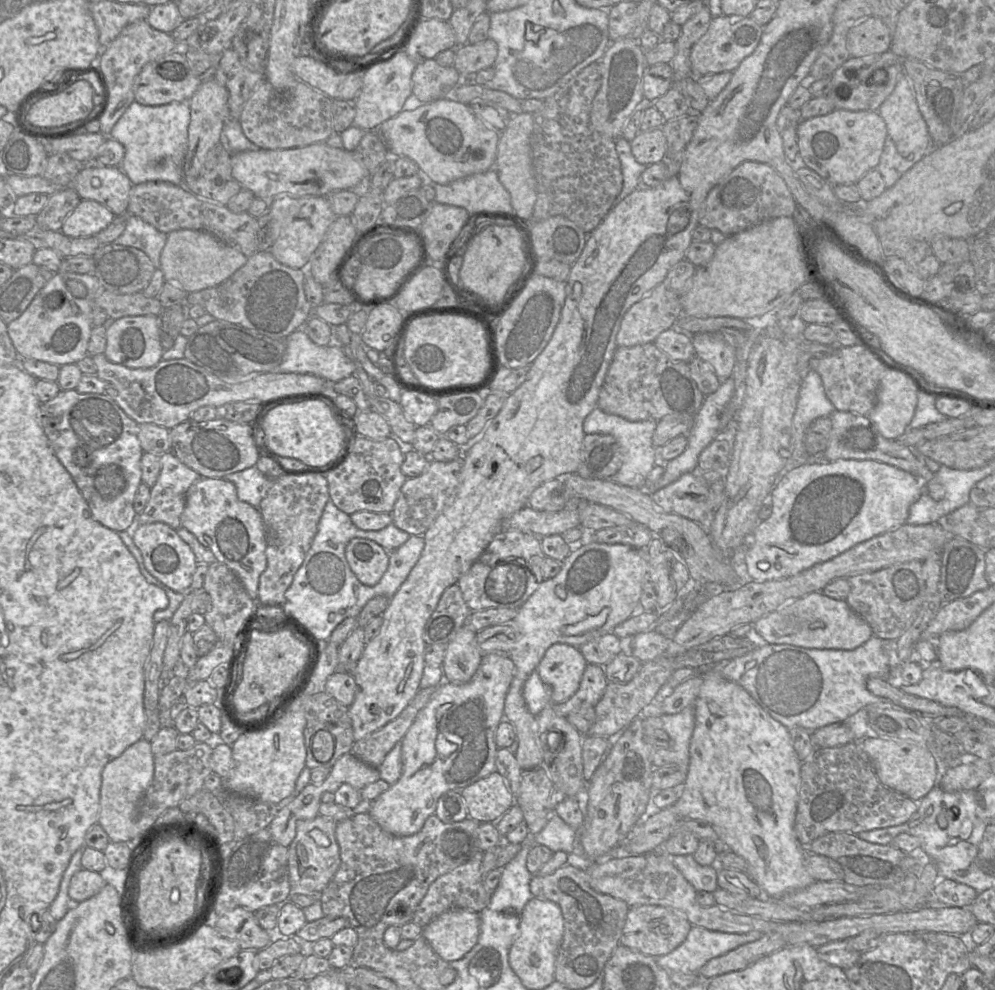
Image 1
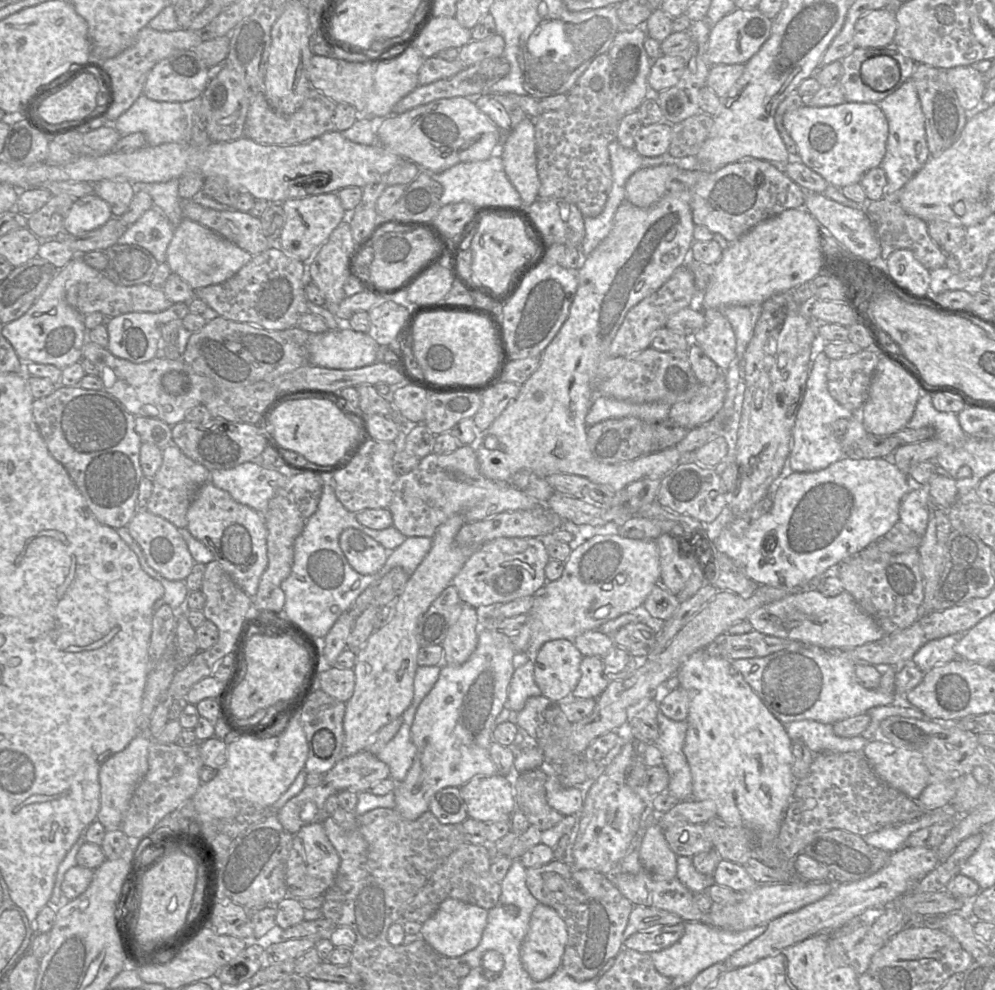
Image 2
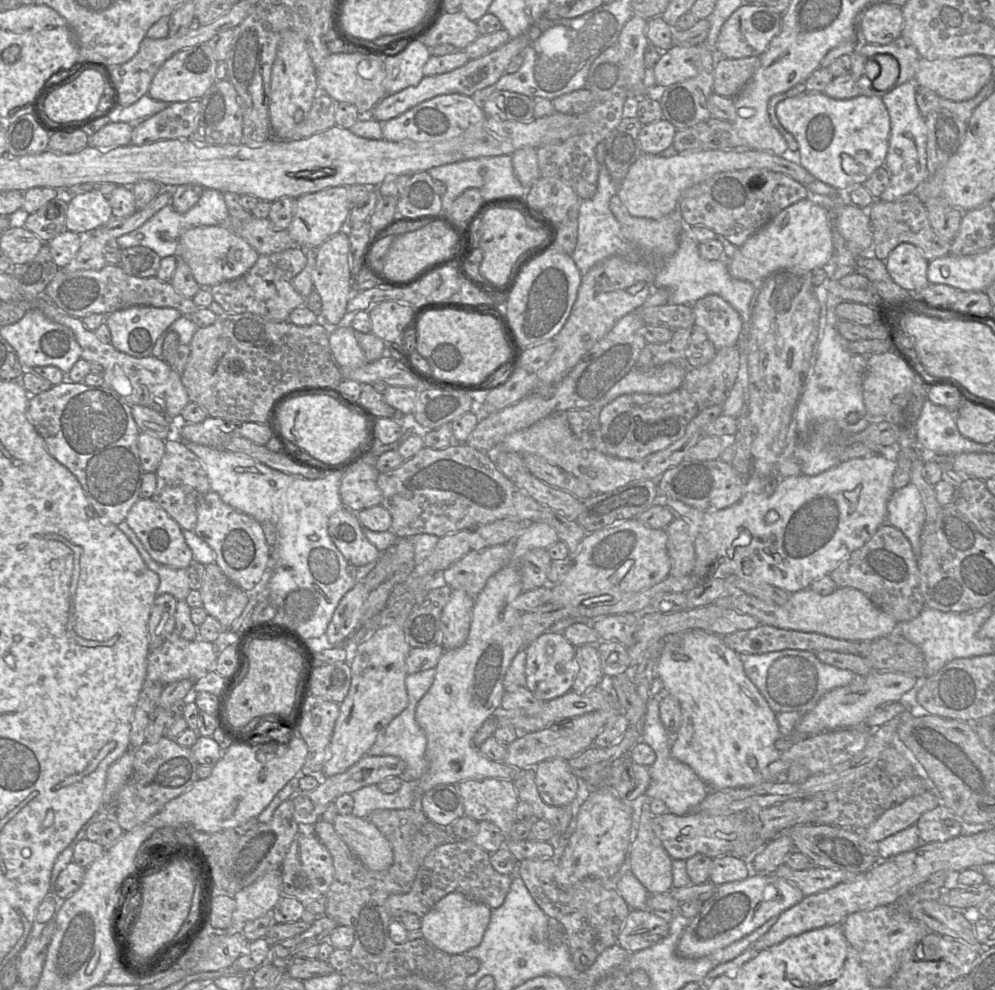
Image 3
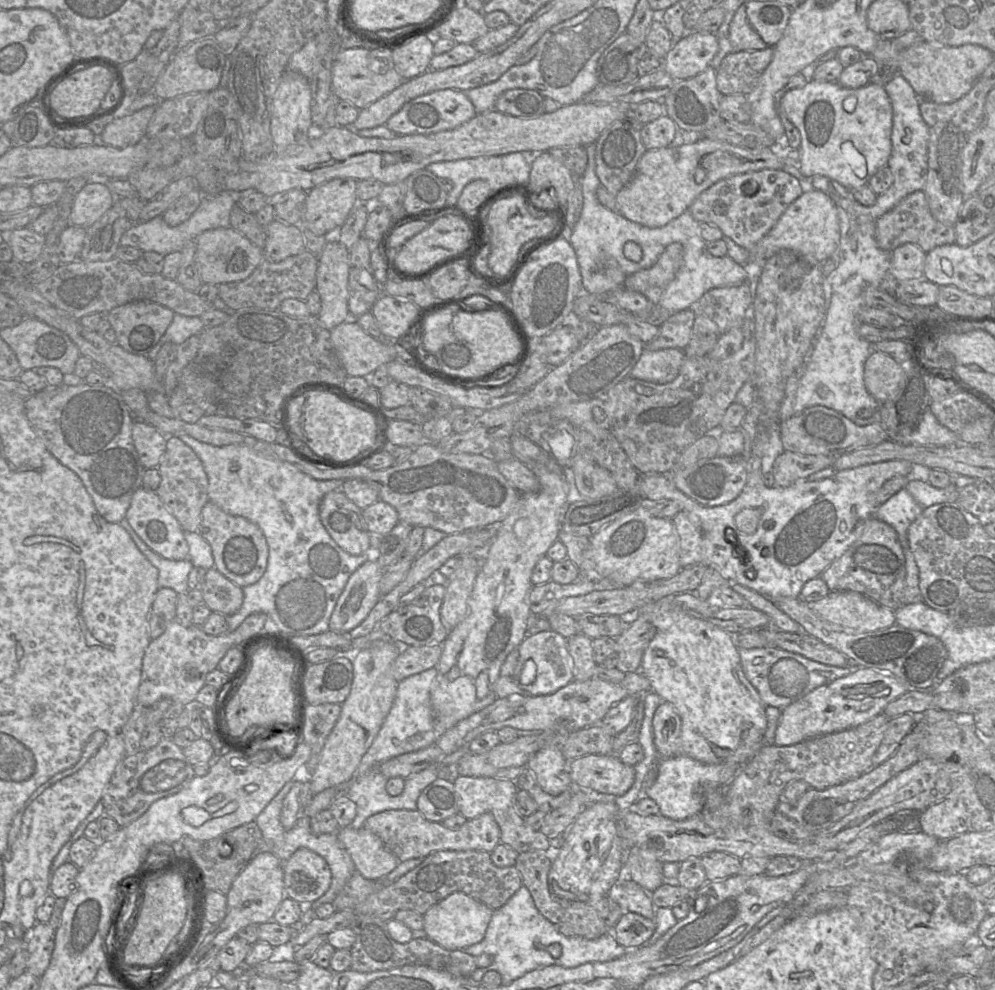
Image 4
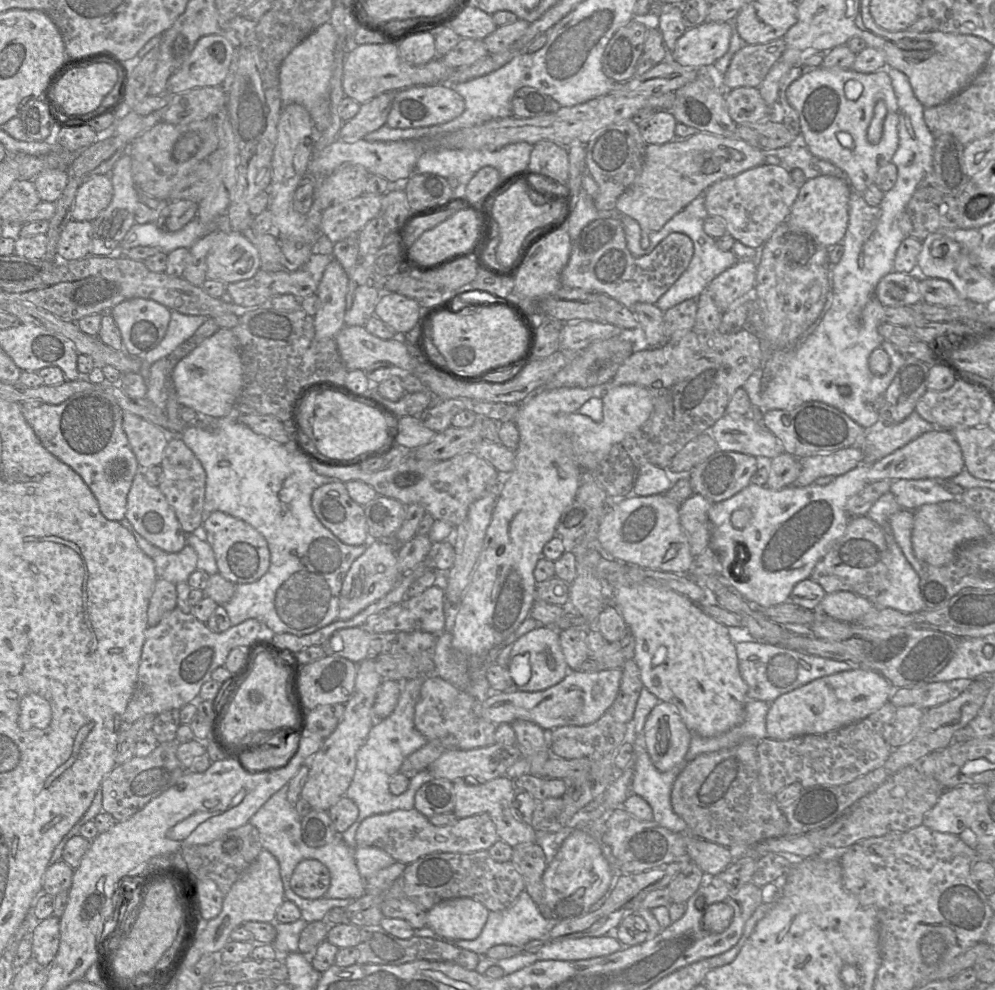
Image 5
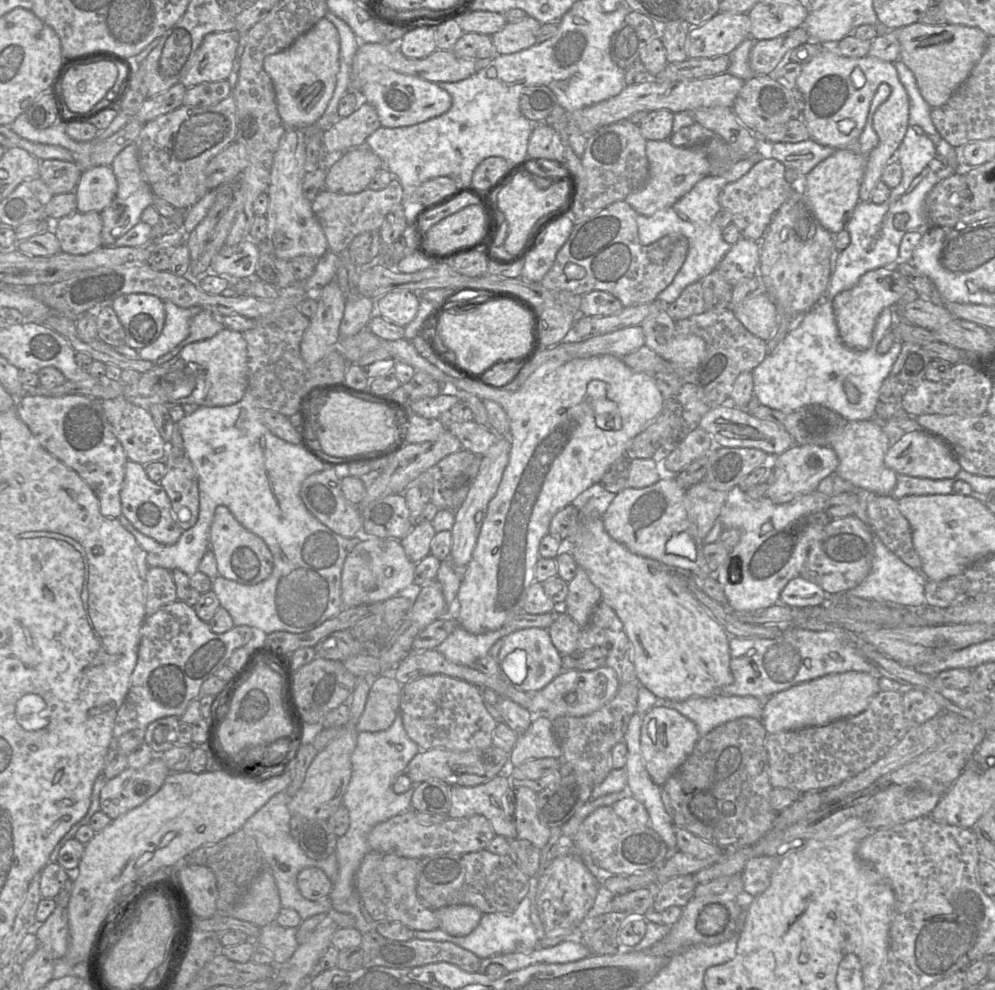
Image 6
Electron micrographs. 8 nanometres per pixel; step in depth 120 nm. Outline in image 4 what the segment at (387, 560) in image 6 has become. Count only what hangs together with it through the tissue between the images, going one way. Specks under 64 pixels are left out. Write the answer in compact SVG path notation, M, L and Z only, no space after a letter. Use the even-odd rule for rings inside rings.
M367 560L349 577L329 621L329 629L335 632L349 632L358 626L381 598L379 583L383 567L377 560Z

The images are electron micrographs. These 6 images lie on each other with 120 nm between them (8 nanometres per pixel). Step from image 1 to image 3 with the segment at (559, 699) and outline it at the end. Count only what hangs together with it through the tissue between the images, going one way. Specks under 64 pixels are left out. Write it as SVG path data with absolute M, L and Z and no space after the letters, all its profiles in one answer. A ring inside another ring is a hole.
M545 632L522 649L525 649L527 655L526 687L537 699L546 702L572 690L578 672L576 647L563 634Z

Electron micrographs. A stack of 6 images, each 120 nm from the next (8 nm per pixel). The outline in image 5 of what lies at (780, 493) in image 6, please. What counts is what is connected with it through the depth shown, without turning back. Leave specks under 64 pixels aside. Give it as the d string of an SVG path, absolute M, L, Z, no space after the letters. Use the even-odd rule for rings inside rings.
M858 446L840 449L829 454L800 458L801 472L794 485L805 487L823 476L840 476L862 463L863 451Z

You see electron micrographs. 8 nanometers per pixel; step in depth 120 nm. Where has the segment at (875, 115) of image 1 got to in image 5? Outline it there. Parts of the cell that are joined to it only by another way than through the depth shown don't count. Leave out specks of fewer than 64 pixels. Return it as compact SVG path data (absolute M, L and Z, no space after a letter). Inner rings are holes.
M820 66L793 81L786 97L798 113L802 141L809 151L816 158L831 162L841 169L852 190L863 194L873 183L877 171L892 160L899 145L898 103L887 70L882 68L864 74L851 68ZM849 80L857 80L863 85L860 97L855 101L845 97L845 84ZM880 100L886 103L887 114L881 139L871 144L867 140L867 129L874 115L875 104Z

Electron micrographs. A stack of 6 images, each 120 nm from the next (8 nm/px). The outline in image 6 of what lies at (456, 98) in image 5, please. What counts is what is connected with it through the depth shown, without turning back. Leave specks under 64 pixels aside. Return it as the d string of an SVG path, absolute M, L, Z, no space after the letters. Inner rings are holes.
M380 69L371 82L361 89L361 99L377 111L381 126L396 128L415 125L446 113L452 105L452 97L437 83L403 74L391 69Z

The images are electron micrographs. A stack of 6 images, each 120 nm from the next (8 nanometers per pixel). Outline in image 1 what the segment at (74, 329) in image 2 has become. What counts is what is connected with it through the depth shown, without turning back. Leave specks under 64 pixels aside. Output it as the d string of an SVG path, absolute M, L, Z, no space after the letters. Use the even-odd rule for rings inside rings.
M73 272L55 273L36 294L28 308L15 320L7 324L7 332L21 359L35 359L60 366L76 364L87 353L93 326L92 311L95 305L99 281L94 274ZM68 280L82 282L87 288L84 298L74 297L67 288Z

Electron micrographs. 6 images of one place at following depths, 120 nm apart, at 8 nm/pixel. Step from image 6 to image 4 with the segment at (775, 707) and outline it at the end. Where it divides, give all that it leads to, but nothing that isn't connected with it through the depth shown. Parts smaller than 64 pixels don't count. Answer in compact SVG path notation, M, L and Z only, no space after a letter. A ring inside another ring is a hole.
M855 666L849 675L819 686L783 708L775 731L775 745L790 746L857 727L882 713L885 706L907 691L905 685L887 673Z

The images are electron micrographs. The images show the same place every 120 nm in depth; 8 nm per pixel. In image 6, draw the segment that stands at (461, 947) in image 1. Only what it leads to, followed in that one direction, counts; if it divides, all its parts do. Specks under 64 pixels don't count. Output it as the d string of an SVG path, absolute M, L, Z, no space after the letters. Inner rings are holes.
M452 905L434 911L439 929L452 936L466 936L479 924L483 913L469 905Z

